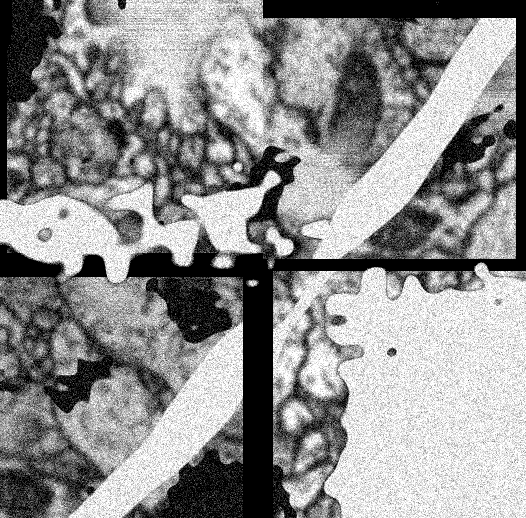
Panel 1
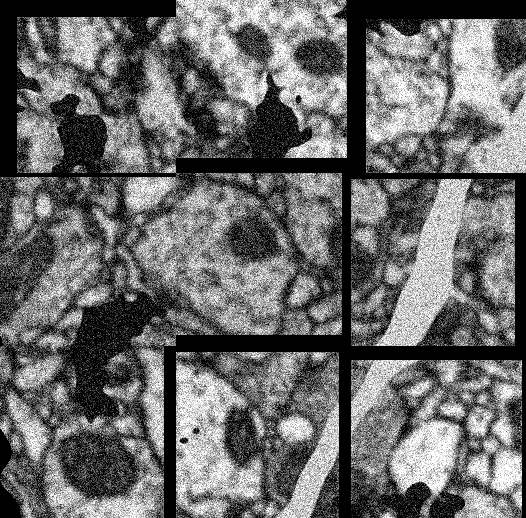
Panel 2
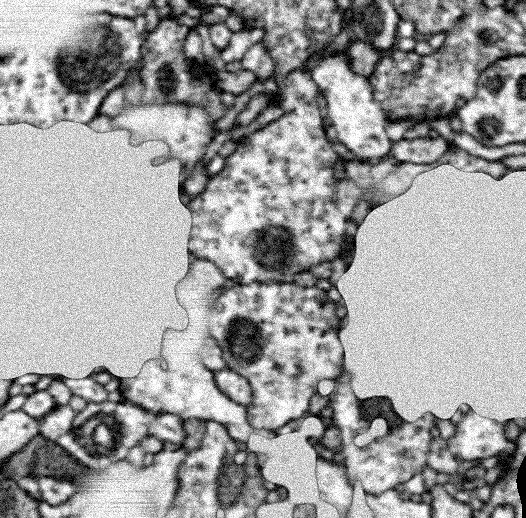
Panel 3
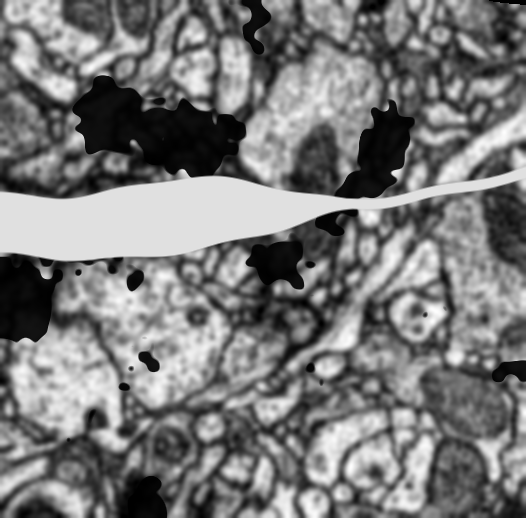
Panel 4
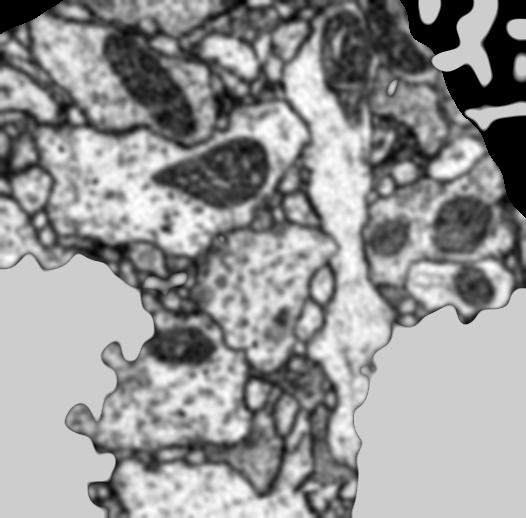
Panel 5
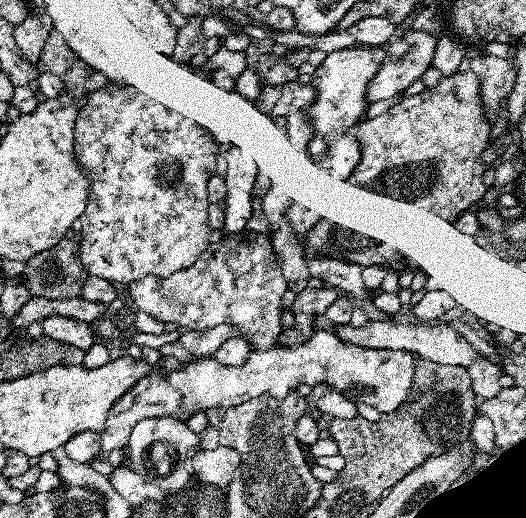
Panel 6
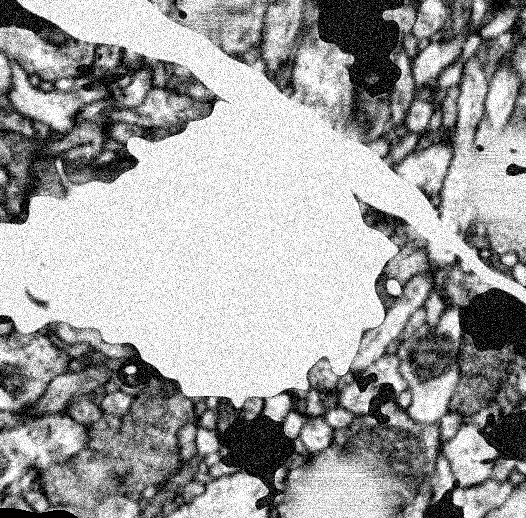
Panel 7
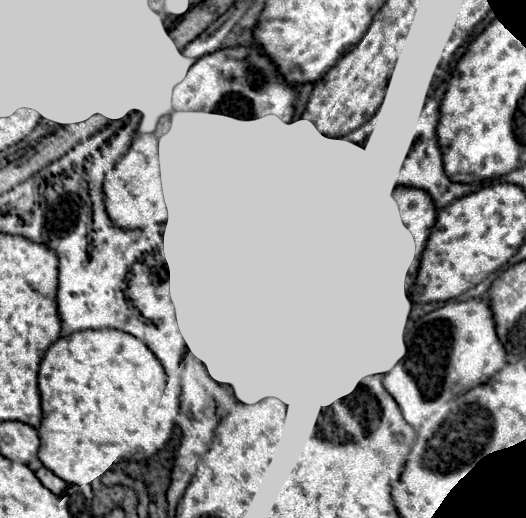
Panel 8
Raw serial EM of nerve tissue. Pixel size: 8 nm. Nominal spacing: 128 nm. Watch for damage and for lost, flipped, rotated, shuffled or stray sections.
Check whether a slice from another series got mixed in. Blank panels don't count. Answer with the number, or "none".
8

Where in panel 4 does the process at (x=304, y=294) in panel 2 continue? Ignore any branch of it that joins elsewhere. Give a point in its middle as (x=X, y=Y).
(x=212, y=426)

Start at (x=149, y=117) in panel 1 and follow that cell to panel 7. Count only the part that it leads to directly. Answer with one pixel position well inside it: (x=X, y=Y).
(x=108, y=56)

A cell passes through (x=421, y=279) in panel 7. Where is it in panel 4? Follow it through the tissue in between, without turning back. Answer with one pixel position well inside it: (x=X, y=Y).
(x=330, y=441)

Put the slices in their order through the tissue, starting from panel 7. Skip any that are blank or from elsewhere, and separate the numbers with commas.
7, 4, 6, 1, 5, 3, 2

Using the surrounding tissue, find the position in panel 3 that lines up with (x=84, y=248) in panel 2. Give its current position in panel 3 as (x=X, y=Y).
(x=307, y=42)

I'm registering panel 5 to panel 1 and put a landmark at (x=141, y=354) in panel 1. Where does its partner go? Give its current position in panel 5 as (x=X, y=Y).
(x=171, y=432)

